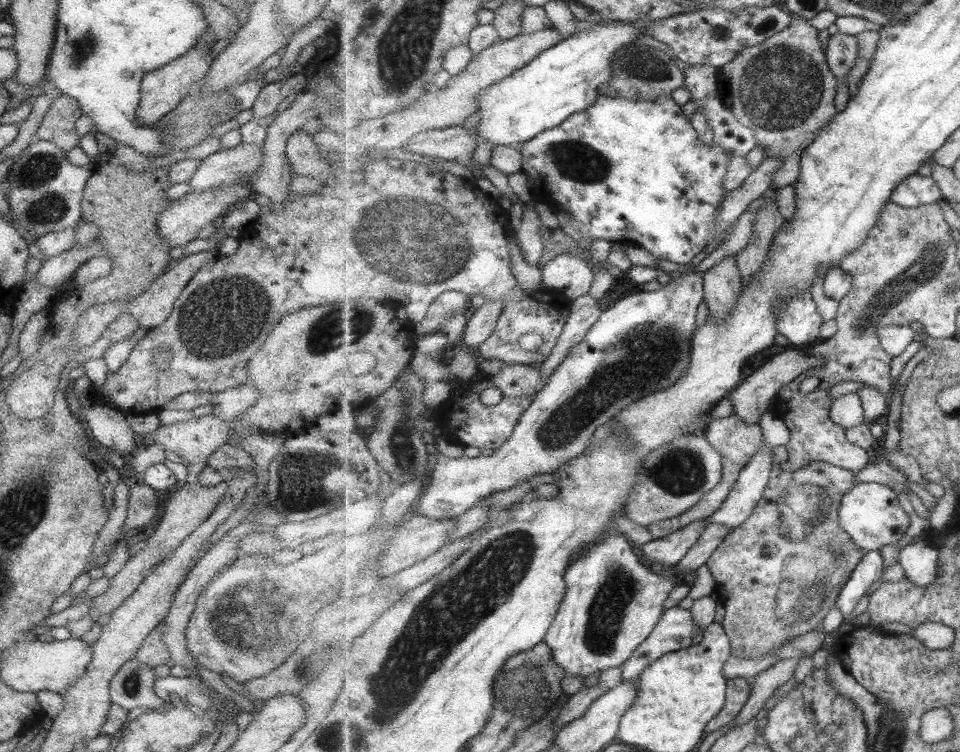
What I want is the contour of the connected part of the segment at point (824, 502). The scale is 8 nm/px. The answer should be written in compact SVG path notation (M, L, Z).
M813 462L805 468L797 472L785 472L780 467L780 464L775 466L775 470L771 473L769 484L764 492L763 498L751 513L751 516L739 527L733 529L725 542L713 553L713 556L708 560L707 566L711 569L714 579L716 580L716 594L719 601L725 608L725 616L722 623L724 630L730 638L732 645L732 654L739 659L761 659L763 654L773 651L773 649L781 649L785 643L797 639L809 632L817 631L823 620L829 616L829 612L838 606L838 600L845 588L845 585L851 580L855 569L864 559L863 550L854 540L853 537L842 527L840 521L840 508L844 501L846 492L855 488L856 472L833 466L827 462Z

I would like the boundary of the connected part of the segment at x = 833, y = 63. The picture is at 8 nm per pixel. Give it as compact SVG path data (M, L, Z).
M838 31L830 37L826 53L828 54L828 63L832 68L833 74L838 76L838 78L842 78L842 80L847 81L847 85L849 86L848 77L850 76L853 68L856 67L858 58L860 57L860 46L857 36L851 36L850 34Z

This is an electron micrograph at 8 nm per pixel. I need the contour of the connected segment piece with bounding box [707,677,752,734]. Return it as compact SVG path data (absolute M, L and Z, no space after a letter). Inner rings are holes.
M738 677L729 679L727 684L726 704L720 715L708 724L707 732L717 732L729 722L735 722L752 694L752 679Z

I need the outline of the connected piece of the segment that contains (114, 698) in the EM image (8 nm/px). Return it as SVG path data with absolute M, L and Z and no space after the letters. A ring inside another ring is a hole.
M127 660L108 684L111 704L128 712L141 707L160 710L163 702L153 694L153 683L158 678L153 669L137 660Z

